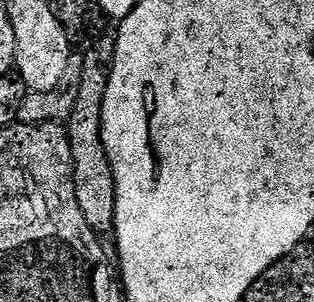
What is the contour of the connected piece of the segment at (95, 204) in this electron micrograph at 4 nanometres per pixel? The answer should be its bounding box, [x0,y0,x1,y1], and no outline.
[65,35,115,235]

